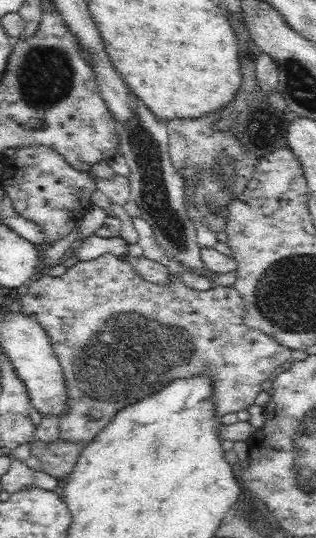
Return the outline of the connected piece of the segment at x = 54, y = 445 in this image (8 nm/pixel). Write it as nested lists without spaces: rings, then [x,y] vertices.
[[[55,440],[51,444],[43,442],[31,443],[31,455],[35,455],[41,463],[42,472],[61,480],[67,480],[75,469],[81,452],[84,450],[86,442],[66,442],[65,440]]]

